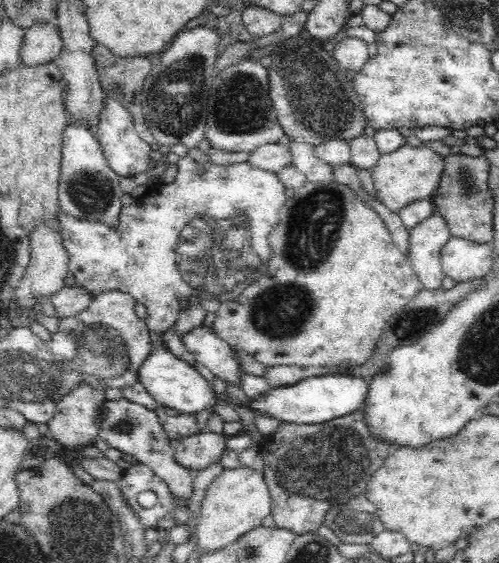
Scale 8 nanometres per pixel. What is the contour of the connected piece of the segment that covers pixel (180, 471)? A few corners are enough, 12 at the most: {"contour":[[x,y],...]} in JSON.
{"contour":[[105,400],[98,436],[146,464],[186,505],[193,472],[157,413]]}

